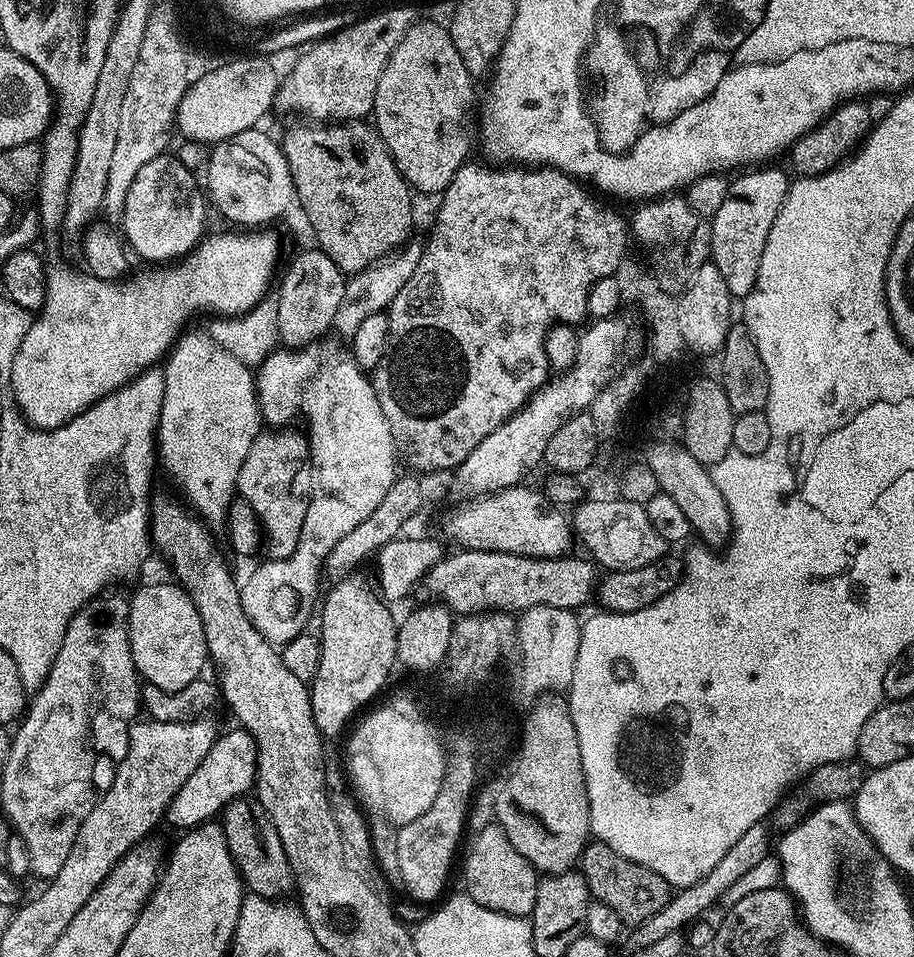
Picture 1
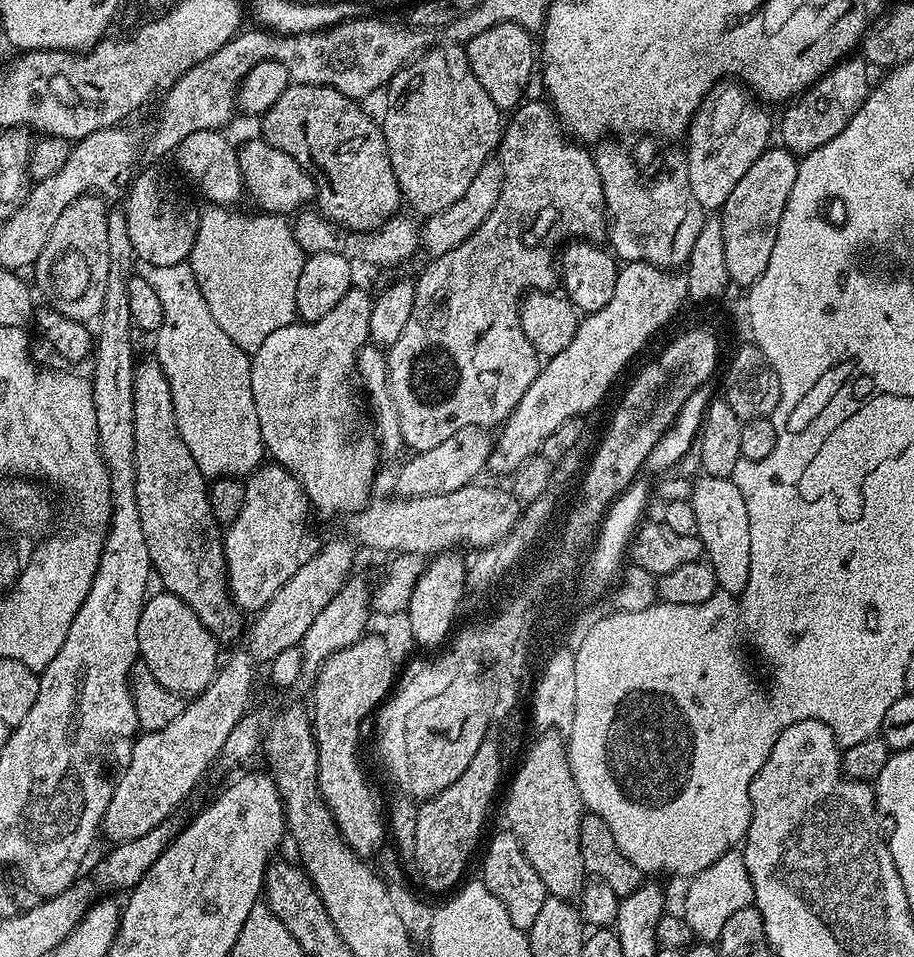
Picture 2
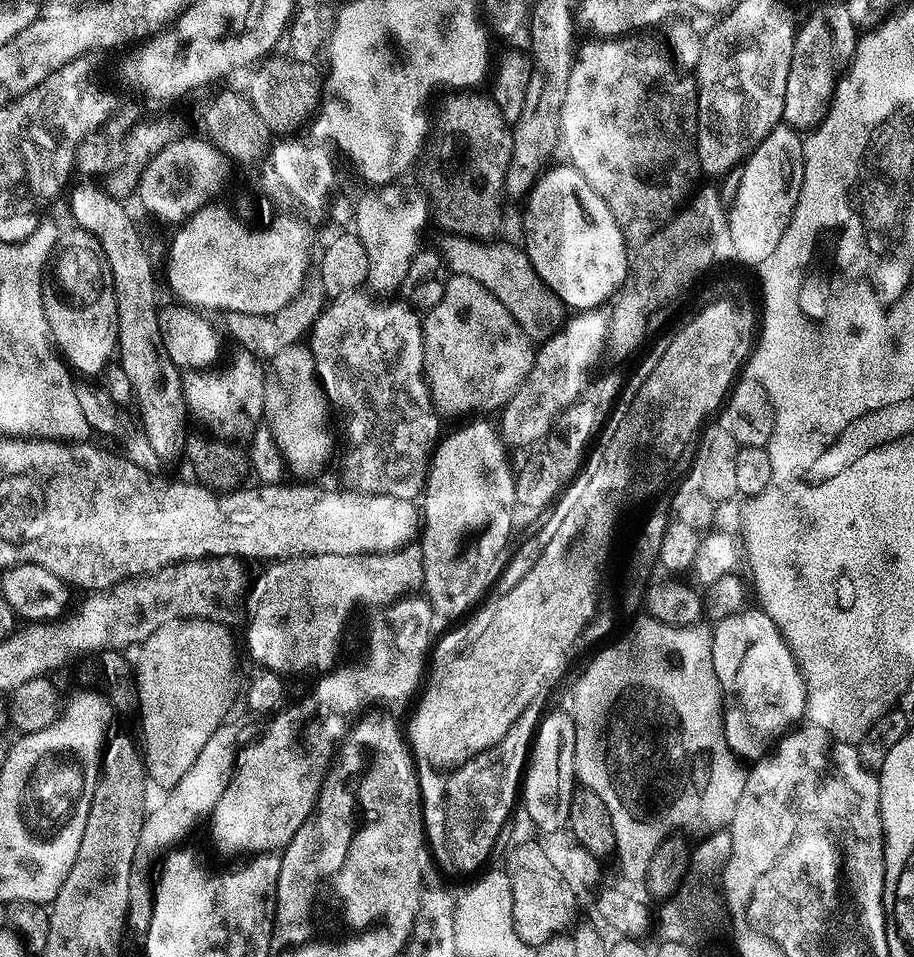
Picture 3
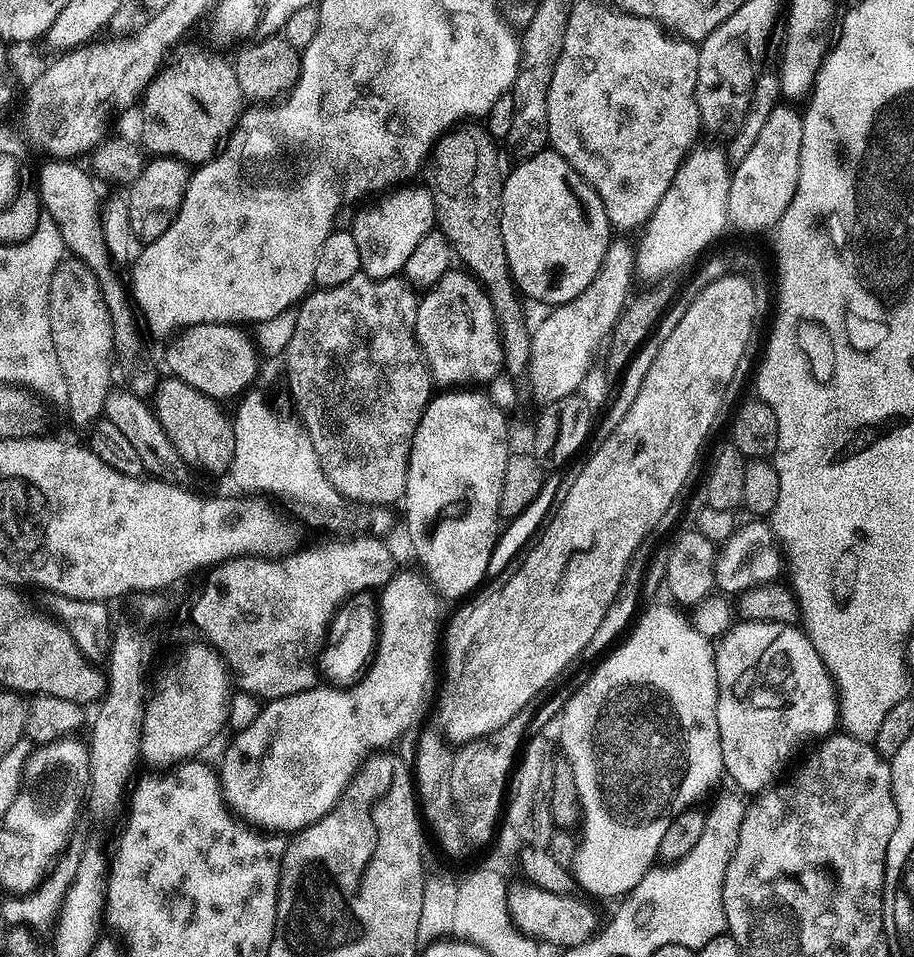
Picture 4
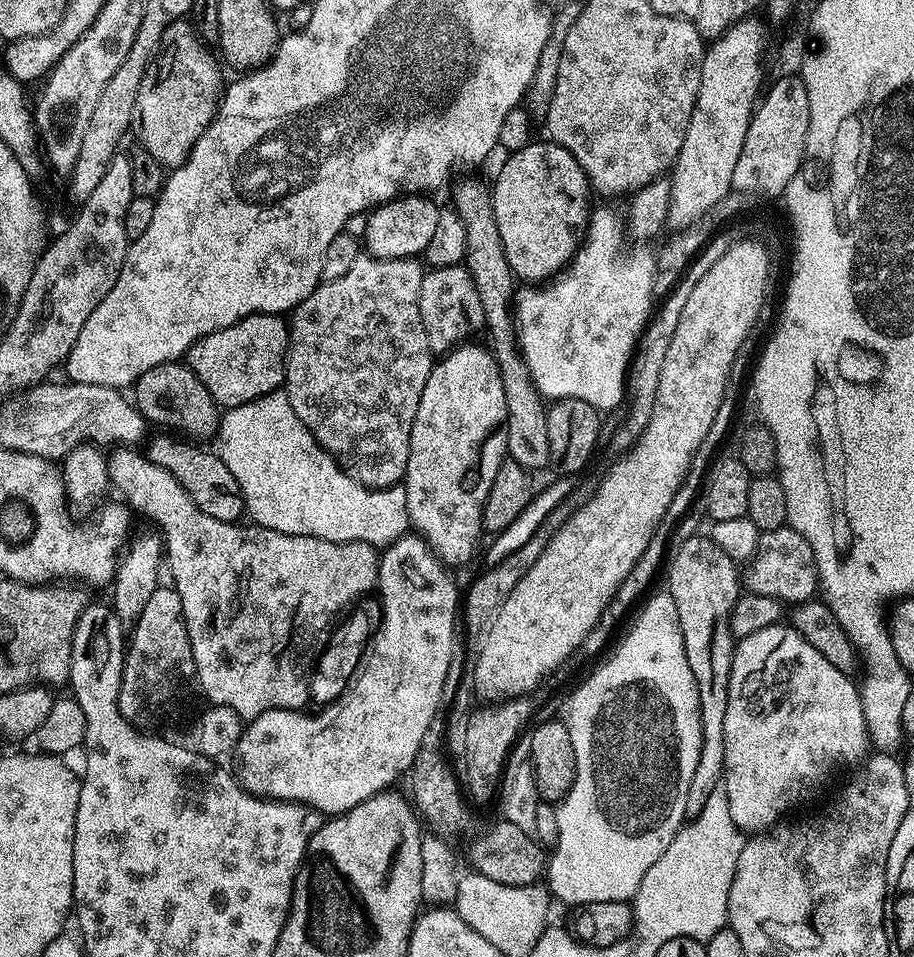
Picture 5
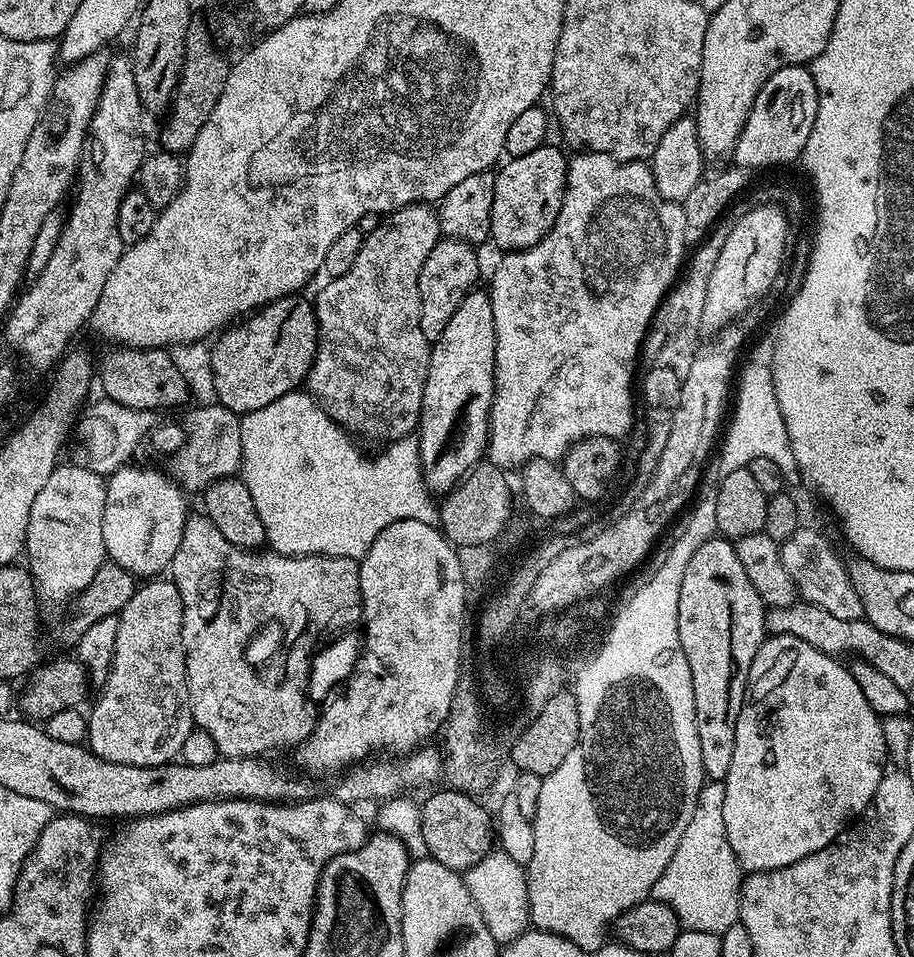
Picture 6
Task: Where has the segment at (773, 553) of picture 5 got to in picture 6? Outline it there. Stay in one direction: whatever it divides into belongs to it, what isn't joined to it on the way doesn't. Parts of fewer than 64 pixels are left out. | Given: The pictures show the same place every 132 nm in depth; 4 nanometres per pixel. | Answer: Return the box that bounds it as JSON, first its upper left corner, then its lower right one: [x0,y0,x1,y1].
[779,526,864,621]

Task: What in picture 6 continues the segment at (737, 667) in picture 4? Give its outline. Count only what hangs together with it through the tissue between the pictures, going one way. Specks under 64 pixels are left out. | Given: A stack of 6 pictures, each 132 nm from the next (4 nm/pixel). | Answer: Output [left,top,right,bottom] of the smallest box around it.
[722,635,886,873]

